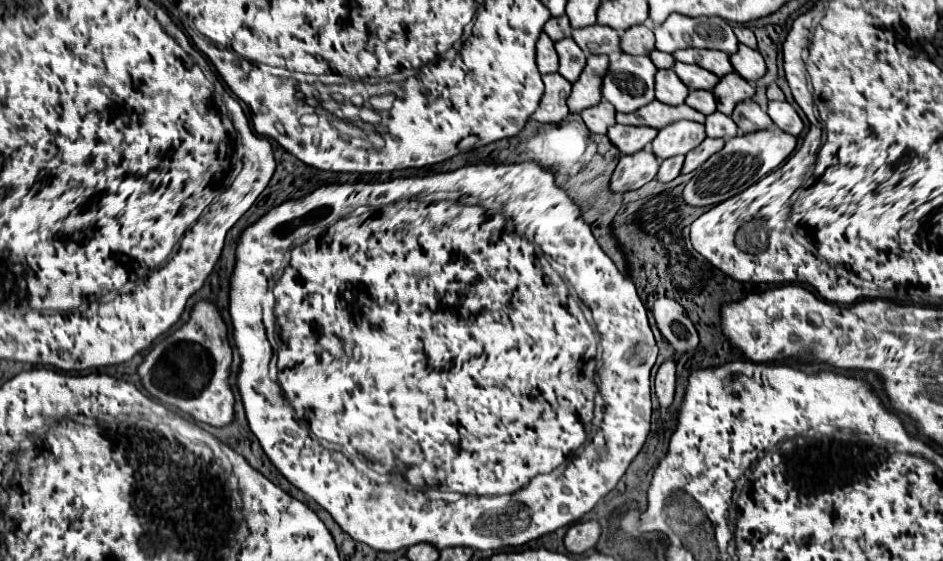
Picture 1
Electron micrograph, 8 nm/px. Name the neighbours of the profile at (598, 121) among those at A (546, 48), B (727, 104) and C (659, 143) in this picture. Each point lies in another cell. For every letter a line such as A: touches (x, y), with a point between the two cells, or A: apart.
A: apart
B: apart
C: apart

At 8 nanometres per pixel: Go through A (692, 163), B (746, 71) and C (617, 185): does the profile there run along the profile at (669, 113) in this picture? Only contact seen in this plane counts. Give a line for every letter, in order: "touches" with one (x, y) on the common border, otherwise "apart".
A: apart
B: apart
C: apart

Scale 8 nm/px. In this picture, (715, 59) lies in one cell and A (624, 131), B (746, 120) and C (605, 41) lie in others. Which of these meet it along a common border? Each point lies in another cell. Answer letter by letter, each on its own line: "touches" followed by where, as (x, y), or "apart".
A: apart
B: apart
C: apart

